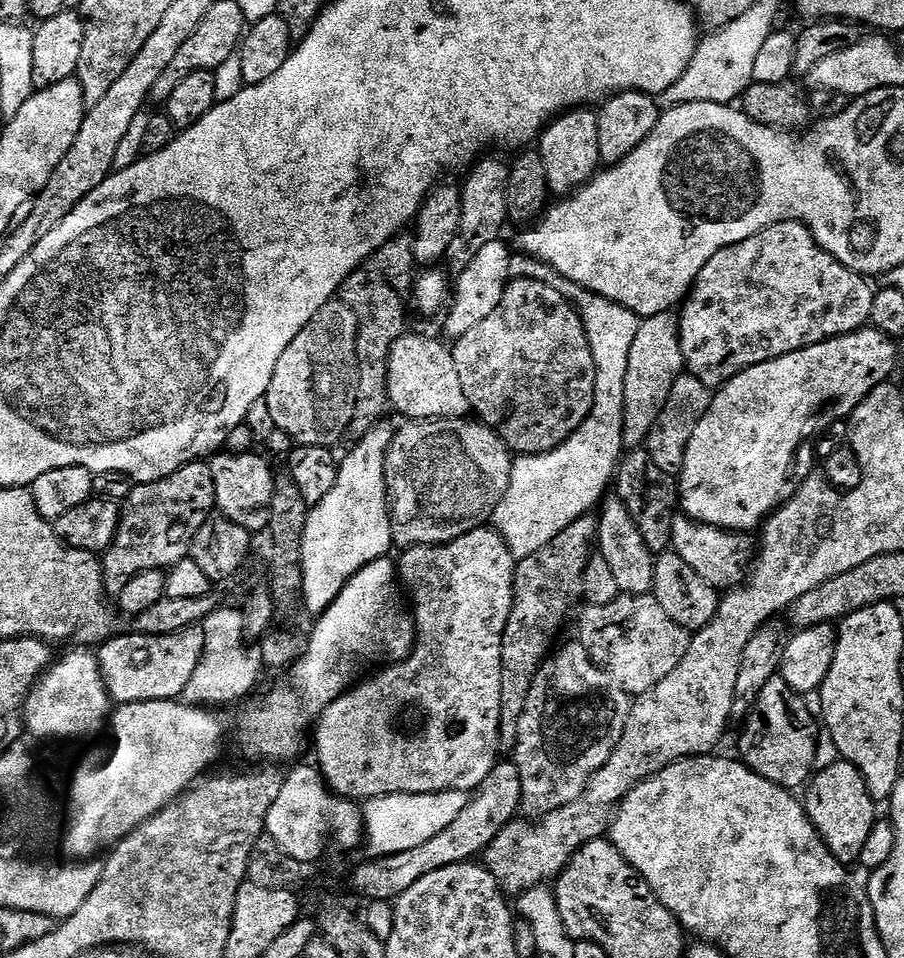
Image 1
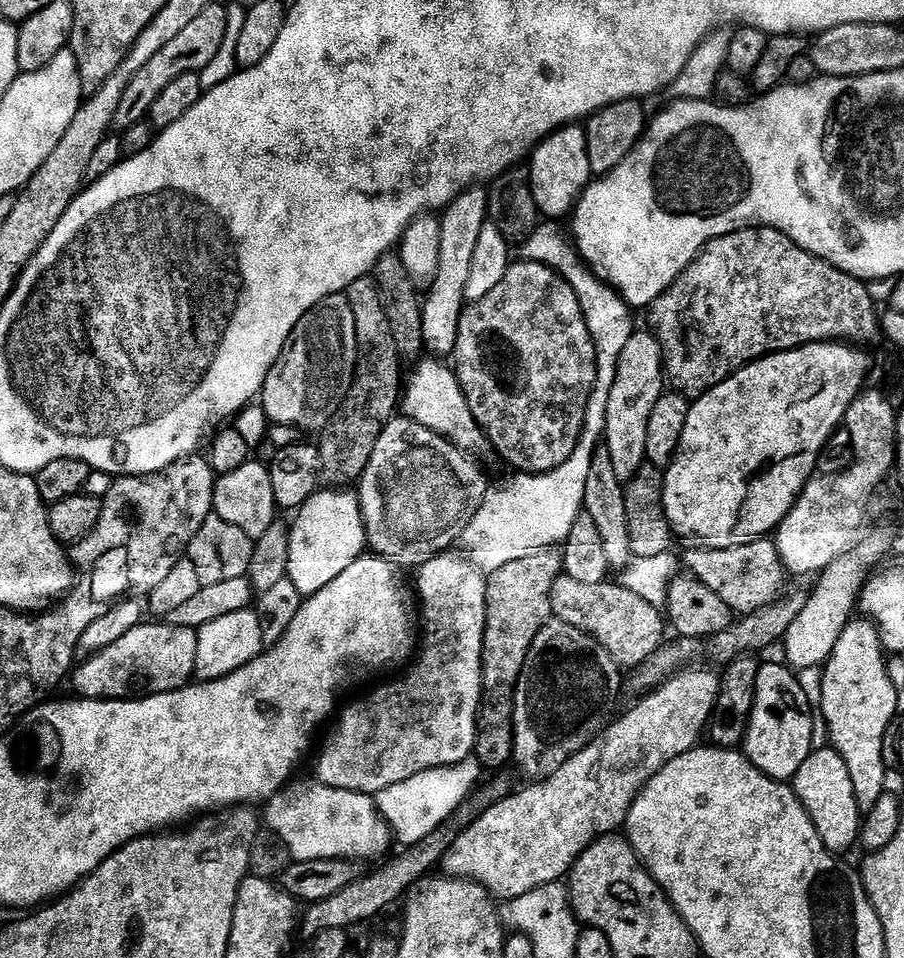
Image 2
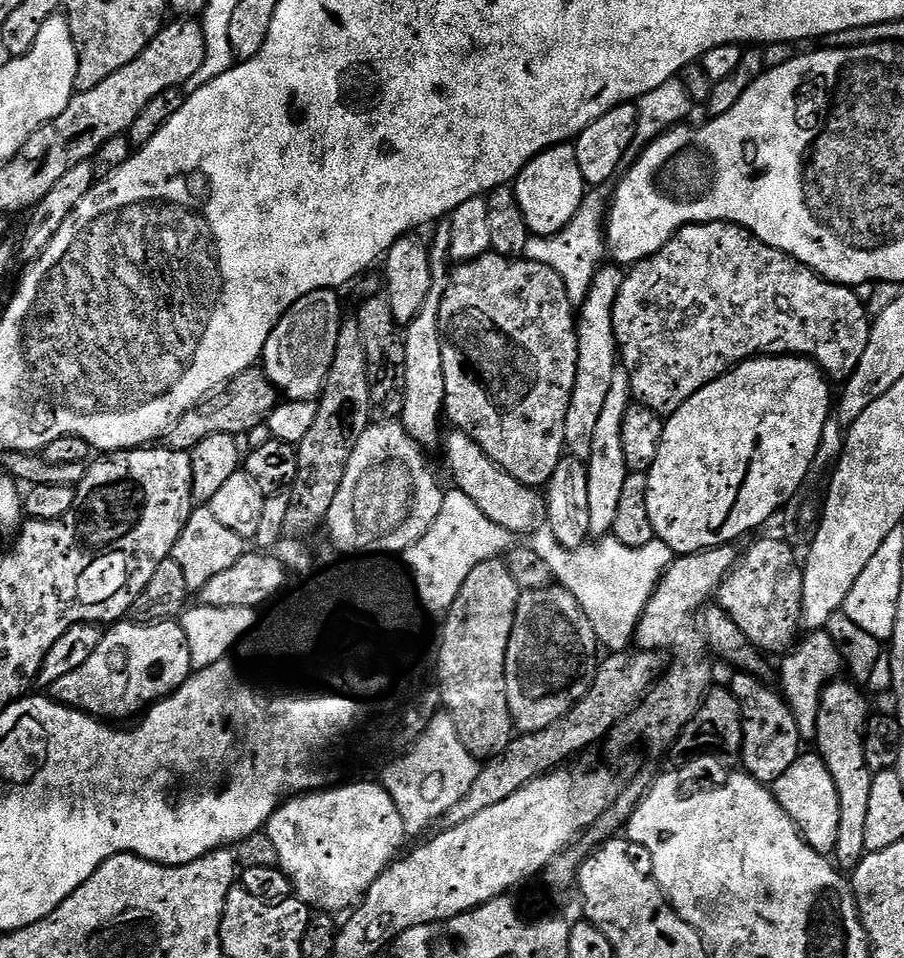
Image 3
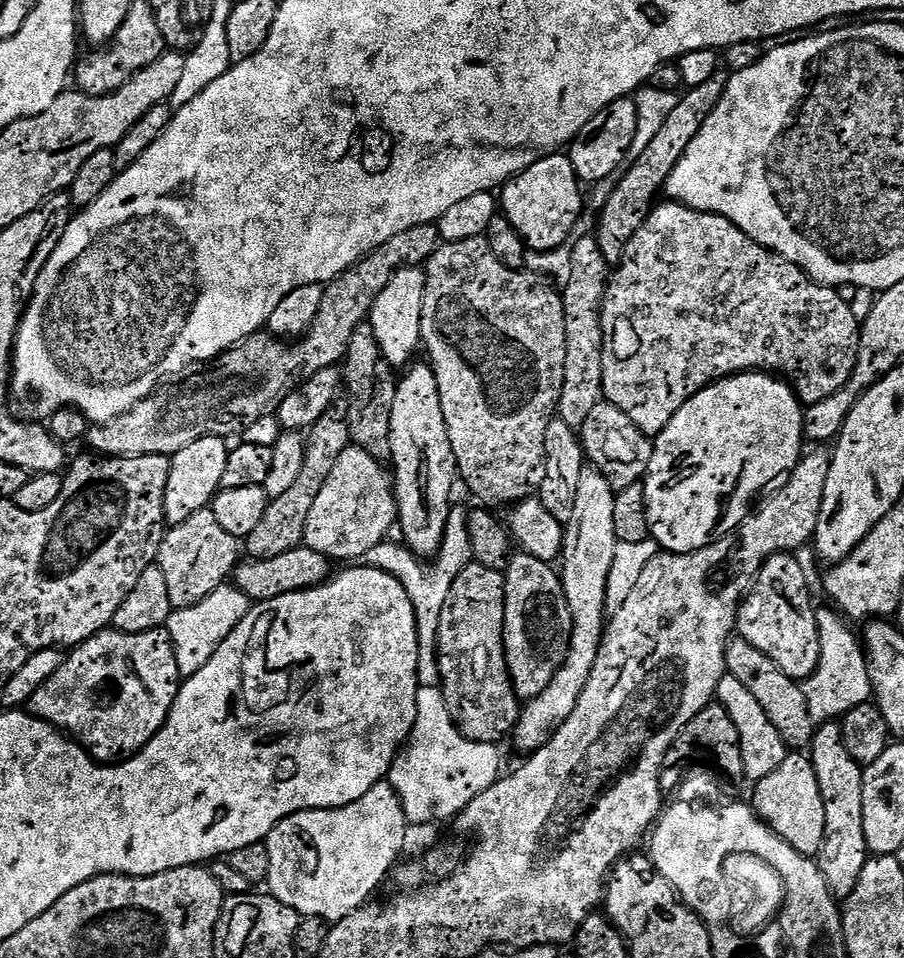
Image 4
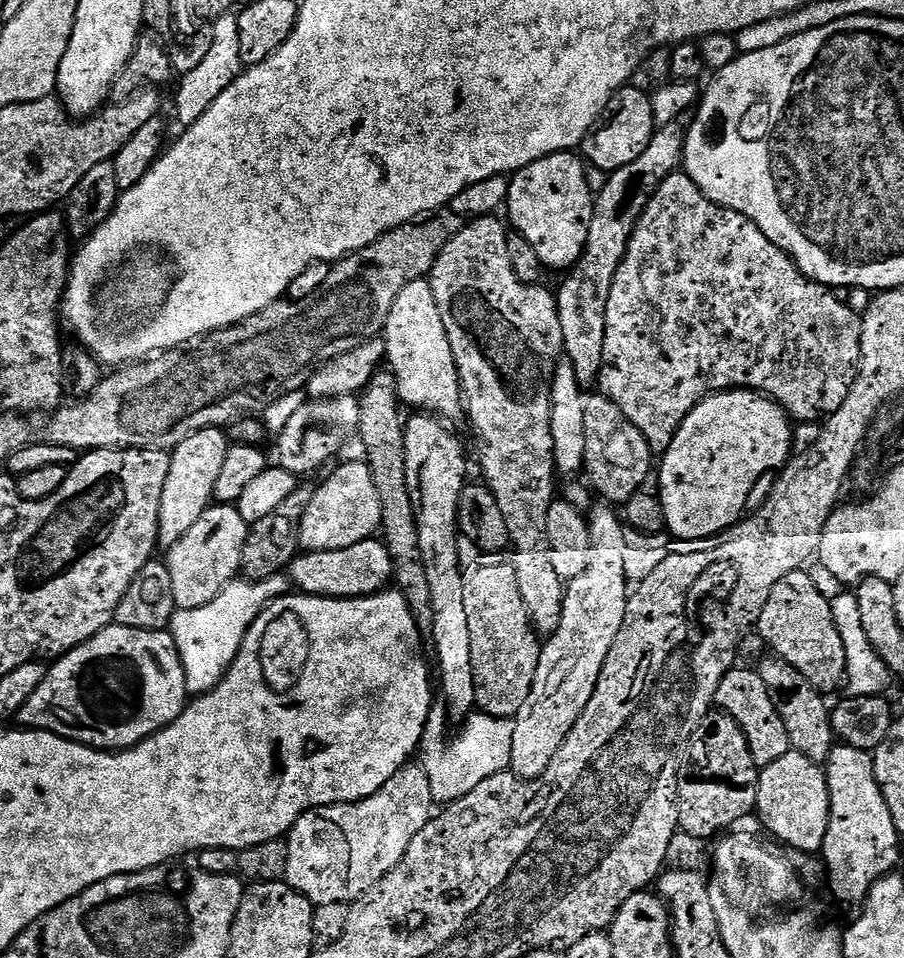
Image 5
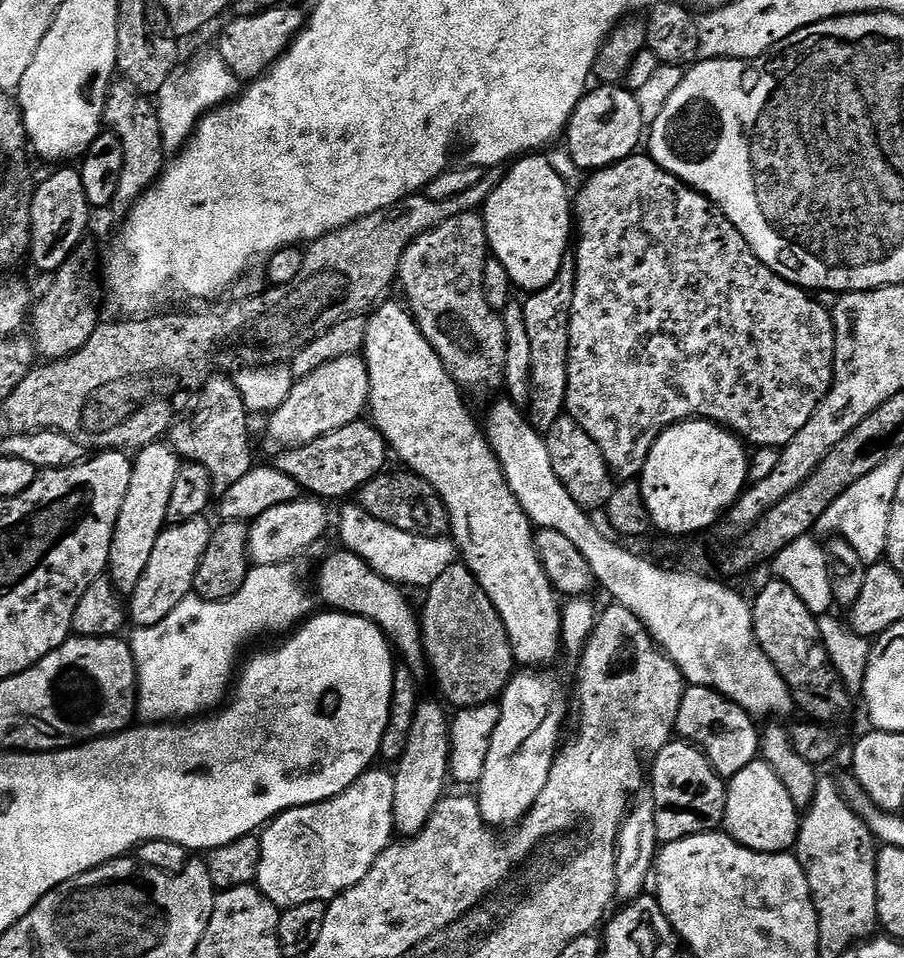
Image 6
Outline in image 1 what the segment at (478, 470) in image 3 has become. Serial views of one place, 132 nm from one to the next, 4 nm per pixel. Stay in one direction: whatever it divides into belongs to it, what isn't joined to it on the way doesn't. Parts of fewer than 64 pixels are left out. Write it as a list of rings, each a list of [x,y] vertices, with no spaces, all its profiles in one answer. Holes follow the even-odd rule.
[[[400,336],[392,344],[388,363],[388,389],[392,399],[392,408],[400,411],[404,418],[417,420],[463,420],[469,415],[466,390],[462,390],[462,381],[458,378],[458,366],[454,366],[452,348],[439,344],[428,336]]]

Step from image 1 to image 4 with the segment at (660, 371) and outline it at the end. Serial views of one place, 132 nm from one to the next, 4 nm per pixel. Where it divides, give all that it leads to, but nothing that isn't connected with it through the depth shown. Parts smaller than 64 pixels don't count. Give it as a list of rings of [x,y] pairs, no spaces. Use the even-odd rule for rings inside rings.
[[[584,467],[582,478],[578,478],[578,502],[574,504],[574,518],[570,518],[564,530],[562,553],[562,579],[572,611],[572,635],[566,644],[564,662],[554,674],[550,686],[523,705],[514,733],[516,748],[523,754],[536,752],[548,743],[552,733],[563,726],[570,714],[574,714],[574,706],[578,706],[579,696],[588,684],[590,670],[594,670],[606,627],[607,580],[614,566],[618,543],[614,528],[617,495],[617,489],[606,482],[602,473],[594,467]]]

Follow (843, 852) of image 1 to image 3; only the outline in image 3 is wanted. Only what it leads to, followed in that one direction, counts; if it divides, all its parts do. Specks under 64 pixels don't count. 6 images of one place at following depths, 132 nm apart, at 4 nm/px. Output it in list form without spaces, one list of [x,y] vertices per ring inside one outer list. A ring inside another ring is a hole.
[[[801,754],[778,778],[774,785],[776,801],[790,814],[794,826],[803,836],[804,841],[820,856],[831,857],[836,851],[838,842],[838,826],[842,822],[842,806],[838,804],[838,786],[834,786],[834,778],[830,778],[830,770],[819,754]]]

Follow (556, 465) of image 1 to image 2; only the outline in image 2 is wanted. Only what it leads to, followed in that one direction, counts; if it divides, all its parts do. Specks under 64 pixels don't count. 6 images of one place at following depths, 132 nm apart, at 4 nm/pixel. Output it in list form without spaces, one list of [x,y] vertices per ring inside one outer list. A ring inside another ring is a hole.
[[[541,222],[534,230],[534,234],[530,234],[530,238],[522,246],[522,256],[525,260],[533,260],[552,268],[574,290],[574,294],[582,306],[582,314],[586,318],[586,326],[590,330],[590,338],[594,342],[594,350],[596,351],[596,385],[588,403],[588,413],[584,419],[584,430],[580,433],[580,441],[574,450],[574,454],[570,454],[570,458],[566,458],[566,462],[562,462],[562,466],[558,466],[554,470],[535,473],[534,480],[544,484],[544,488],[489,487],[484,493],[483,500],[476,505],[475,512],[469,515],[462,529],[462,543],[464,542],[465,546],[469,548],[467,551],[473,557],[481,556],[486,563],[492,564],[491,567],[493,569],[501,568],[506,562],[512,562],[516,556],[526,556],[537,548],[555,549],[557,546],[563,545],[564,539],[570,534],[570,526],[582,514],[586,478],[589,475],[592,457],[597,455],[598,452],[596,443],[598,445],[601,443],[604,434],[606,406],[610,402],[610,390],[614,386],[614,378],[618,370],[618,358],[622,358],[622,349],[626,346],[626,342],[630,342],[634,331],[634,325],[632,325],[633,309],[628,307],[628,303],[620,297],[620,293],[608,283],[607,279],[601,278],[588,267],[575,243],[570,239],[569,233],[567,231],[564,231],[565,233],[560,232],[560,228],[556,224],[559,223]]]

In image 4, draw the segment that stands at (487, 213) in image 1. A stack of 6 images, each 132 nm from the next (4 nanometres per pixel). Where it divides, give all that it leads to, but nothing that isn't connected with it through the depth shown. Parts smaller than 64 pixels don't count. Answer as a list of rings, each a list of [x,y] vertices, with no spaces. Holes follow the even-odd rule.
[[[413,363],[403,373],[405,376],[399,377],[396,386],[394,410],[390,410],[390,468],[394,473],[398,528],[404,531],[403,543],[417,556],[432,558],[444,541],[444,531],[454,507],[452,487],[458,484],[458,473],[446,418],[442,414],[436,372],[431,363],[423,363]]]

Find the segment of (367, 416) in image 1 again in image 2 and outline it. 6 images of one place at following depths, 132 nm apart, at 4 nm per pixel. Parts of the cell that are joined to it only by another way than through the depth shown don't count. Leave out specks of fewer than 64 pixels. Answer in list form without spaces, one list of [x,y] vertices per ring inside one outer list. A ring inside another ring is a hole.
[[[371,275],[358,278],[348,287],[347,298],[350,310],[354,310],[354,330],[356,331],[356,377],[352,380],[350,390],[340,403],[340,409],[332,415],[332,419],[324,425],[319,433],[318,447],[320,449],[319,479],[328,486],[348,486],[348,483],[359,481],[366,470],[366,462],[370,462],[370,454],[374,454],[374,446],[382,434],[385,424],[397,415],[398,405],[402,400],[402,376],[400,380],[400,352],[398,342],[390,330],[390,322],[386,318],[384,303],[375,279]]]

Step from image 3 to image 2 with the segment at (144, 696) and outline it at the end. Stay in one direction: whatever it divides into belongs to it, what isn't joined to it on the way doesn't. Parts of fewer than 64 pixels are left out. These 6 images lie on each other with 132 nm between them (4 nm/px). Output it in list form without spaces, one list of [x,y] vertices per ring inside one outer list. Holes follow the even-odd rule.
[[[142,622],[130,634],[122,634],[114,646],[89,656],[84,664],[75,669],[70,676],[70,684],[76,687],[75,695],[85,700],[131,700],[144,693],[178,692],[193,679],[196,672],[196,654],[198,652],[197,629],[177,628],[167,622]]]

